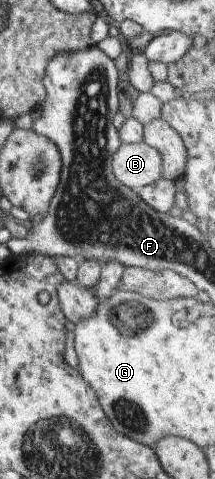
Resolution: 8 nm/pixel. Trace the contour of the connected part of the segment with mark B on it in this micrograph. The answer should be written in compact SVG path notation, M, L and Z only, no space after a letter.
M121 142L110 165L115 180L135 193L160 178L160 155L144 142Z

